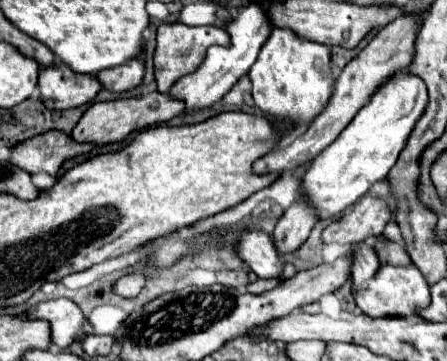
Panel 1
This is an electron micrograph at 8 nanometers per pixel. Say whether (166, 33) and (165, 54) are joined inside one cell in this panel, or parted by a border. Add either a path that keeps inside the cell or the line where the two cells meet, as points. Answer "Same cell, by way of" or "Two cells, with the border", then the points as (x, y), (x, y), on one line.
Same cell, by way of (162, 44)

